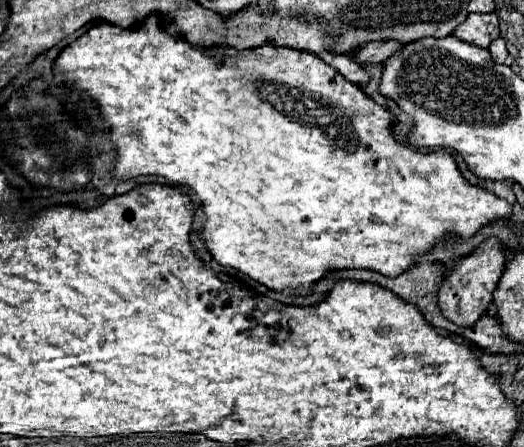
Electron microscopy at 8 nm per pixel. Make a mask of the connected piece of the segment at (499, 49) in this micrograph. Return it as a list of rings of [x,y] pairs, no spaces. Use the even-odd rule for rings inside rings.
[[[498,37],[496,41],[492,41],[488,49],[490,49],[490,53],[492,53],[492,61],[494,61],[494,63],[504,63],[504,61],[506,61],[508,49],[506,49],[506,43],[504,43],[502,37]]]

